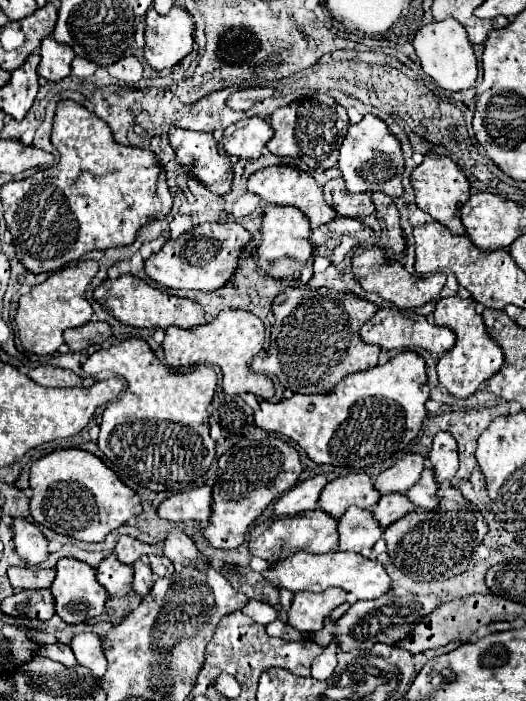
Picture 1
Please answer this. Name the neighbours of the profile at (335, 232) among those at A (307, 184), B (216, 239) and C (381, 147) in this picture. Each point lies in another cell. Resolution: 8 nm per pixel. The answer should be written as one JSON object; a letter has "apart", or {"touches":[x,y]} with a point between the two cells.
{"A":{"touches":[324,223]},"B":"apart","C":"apart"}

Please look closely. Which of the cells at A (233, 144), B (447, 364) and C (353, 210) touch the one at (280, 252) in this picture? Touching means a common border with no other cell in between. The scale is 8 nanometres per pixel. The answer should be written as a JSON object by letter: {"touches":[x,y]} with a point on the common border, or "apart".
{"A":"apart","B":"apart","C":"apart"}

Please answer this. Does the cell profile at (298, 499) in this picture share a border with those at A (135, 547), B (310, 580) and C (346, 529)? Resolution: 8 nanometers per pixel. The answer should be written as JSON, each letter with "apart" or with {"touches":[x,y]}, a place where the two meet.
{"A":"apart","B":"apart","C":"apart"}

